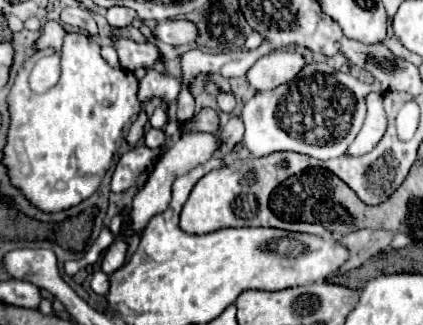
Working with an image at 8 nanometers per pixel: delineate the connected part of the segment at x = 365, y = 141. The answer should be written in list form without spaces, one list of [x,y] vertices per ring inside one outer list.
[[[369,92],[367,98],[367,118],[363,122],[361,132],[357,134],[357,138],[353,140],[353,144],[349,146],[347,154],[351,156],[359,156],[365,154],[369,150],[375,148],[375,144],[383,138],[385,128],[387,128],[387,118],[385,118],[385,110],[383,110],[383,98],[379,92]]]

